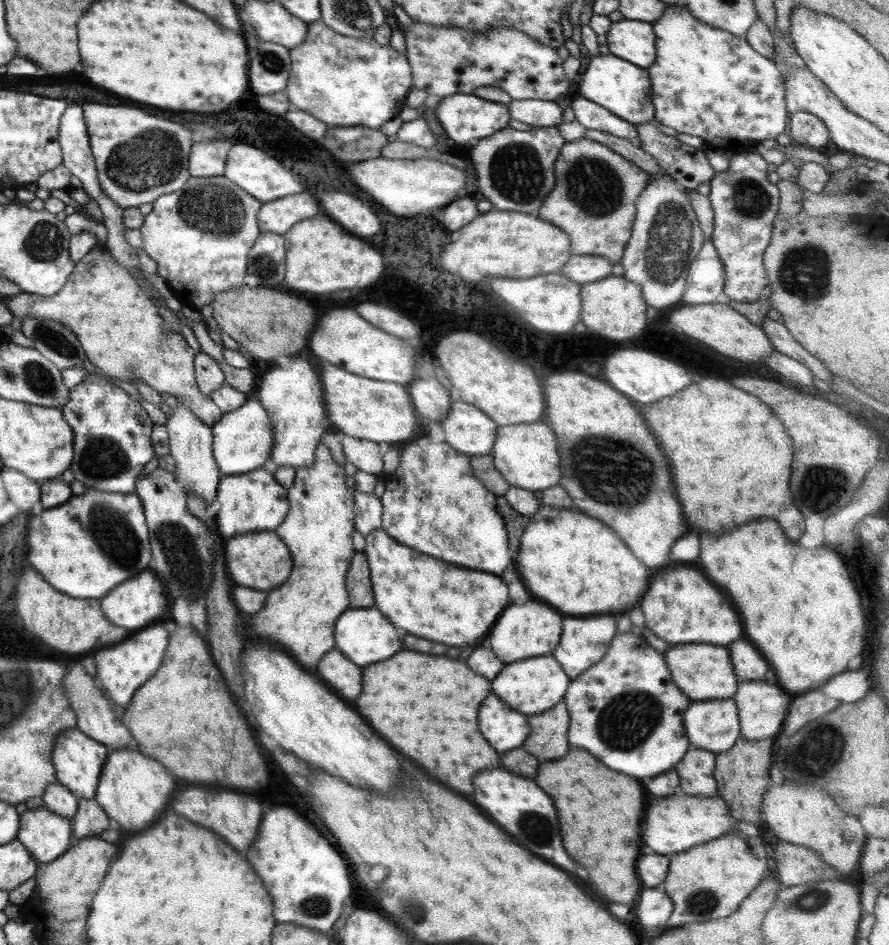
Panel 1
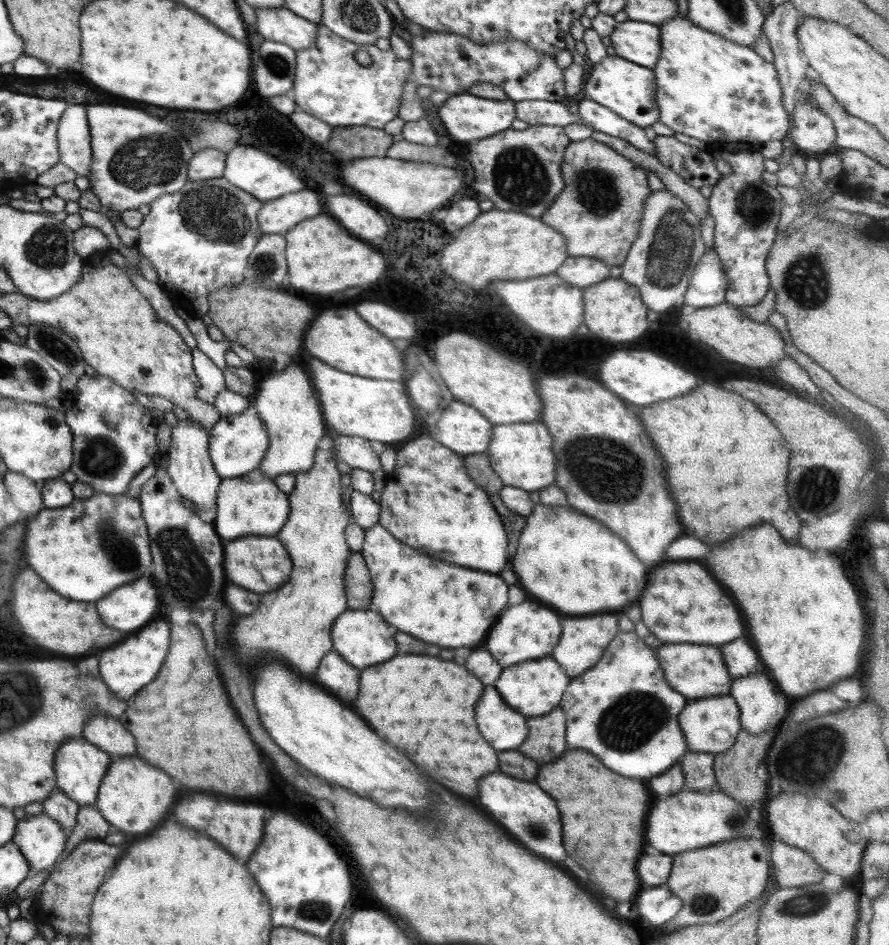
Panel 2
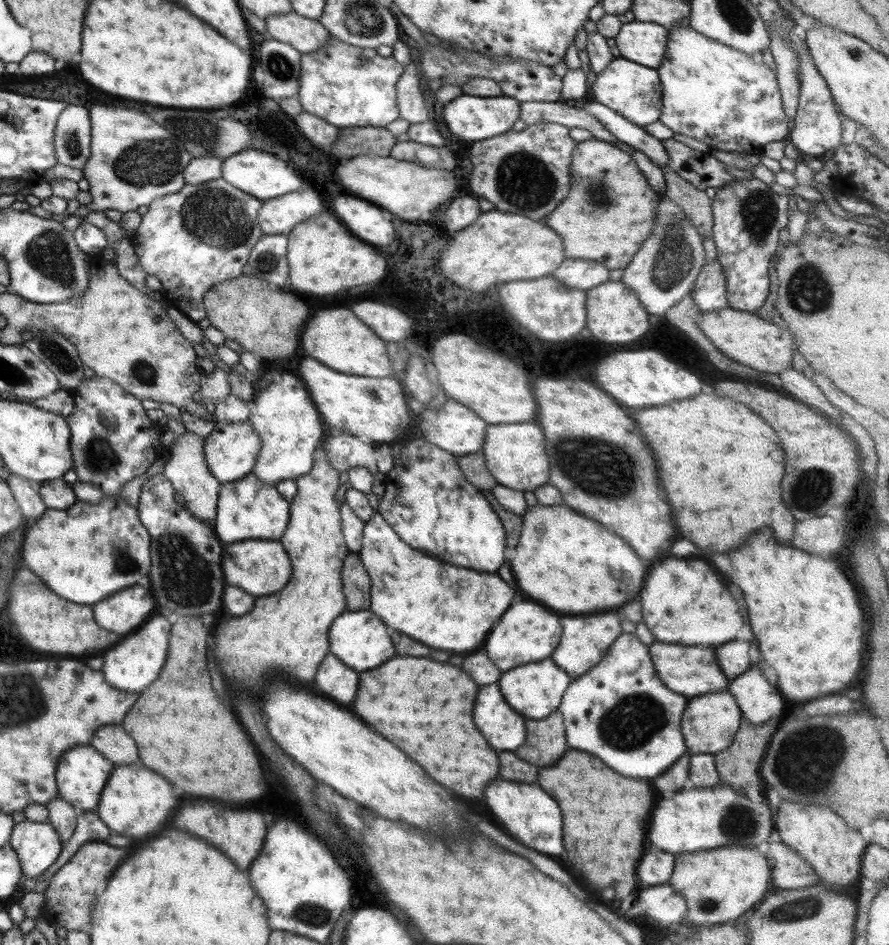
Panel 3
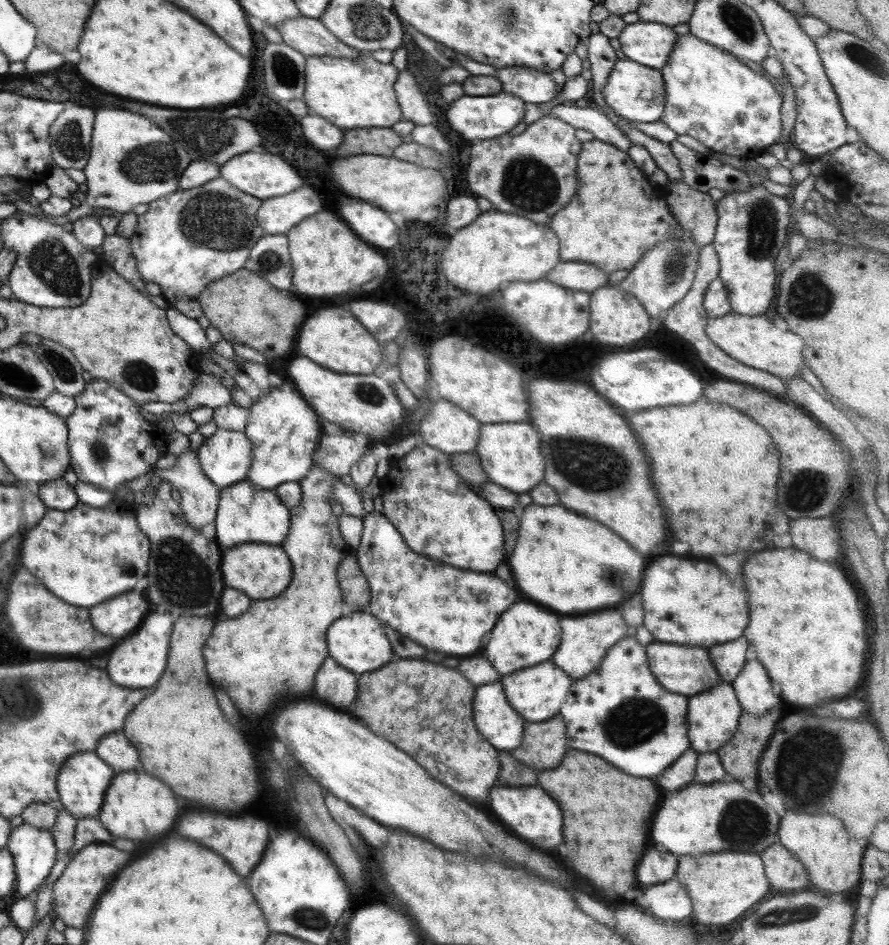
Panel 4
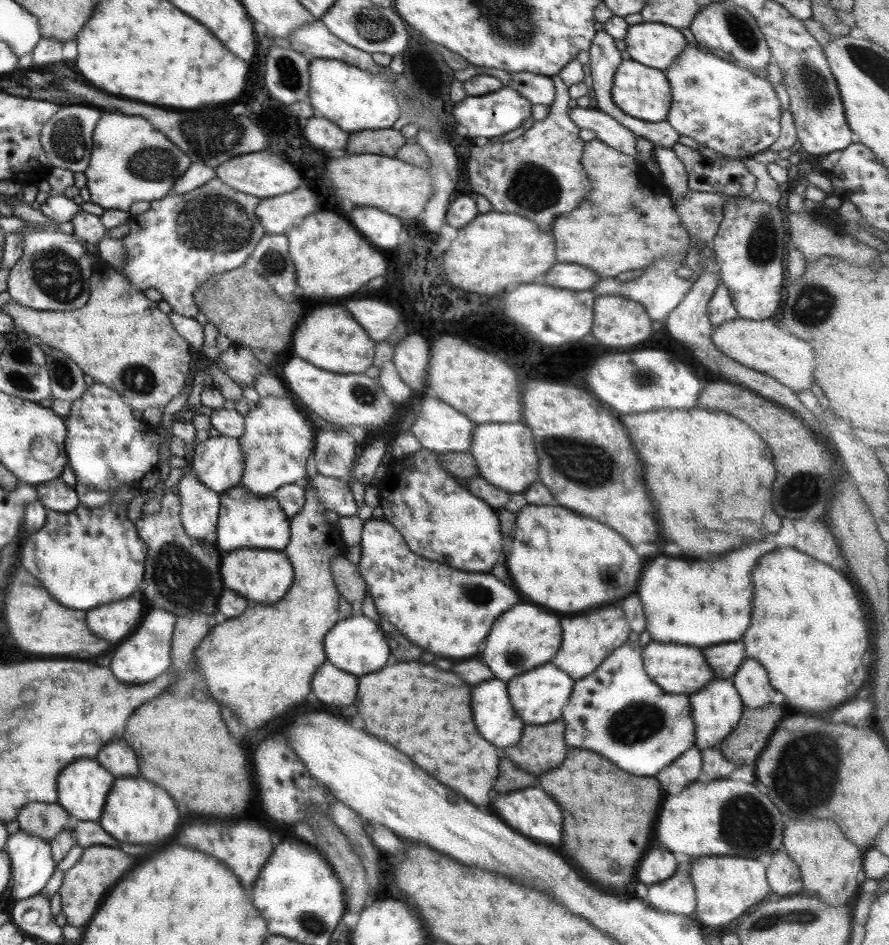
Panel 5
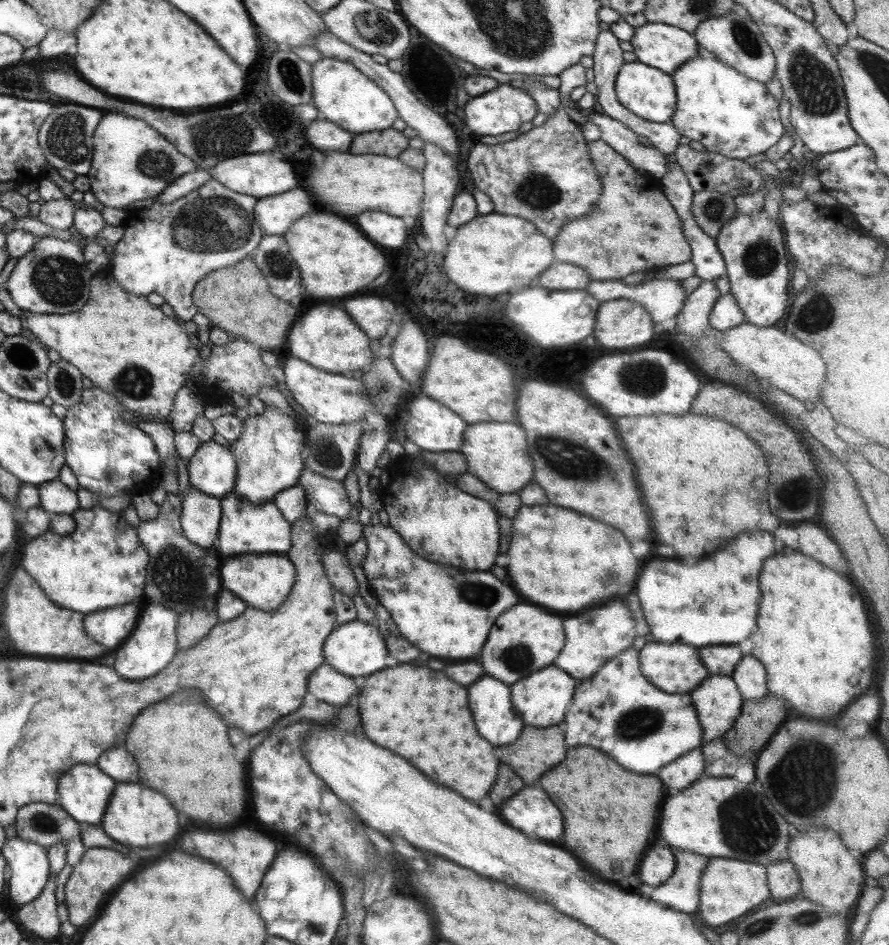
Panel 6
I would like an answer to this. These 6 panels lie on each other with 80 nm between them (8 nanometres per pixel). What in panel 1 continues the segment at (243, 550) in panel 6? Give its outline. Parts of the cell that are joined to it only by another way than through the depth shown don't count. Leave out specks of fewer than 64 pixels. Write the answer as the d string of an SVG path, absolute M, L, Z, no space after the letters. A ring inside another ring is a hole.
M258 468L236 475L222 475L216 486L219 510L214 516L217 534L237 536L247 532L274 532L288 510L286 488L274 478L268 468Z

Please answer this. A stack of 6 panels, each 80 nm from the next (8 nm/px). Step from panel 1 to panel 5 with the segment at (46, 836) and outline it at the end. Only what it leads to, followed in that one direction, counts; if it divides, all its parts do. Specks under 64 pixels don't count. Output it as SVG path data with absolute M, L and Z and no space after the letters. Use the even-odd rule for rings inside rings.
M21 829L11 833L5 846L11 859L11 896L23 900L41 893L47 879L54 873L55 862L46 840Z

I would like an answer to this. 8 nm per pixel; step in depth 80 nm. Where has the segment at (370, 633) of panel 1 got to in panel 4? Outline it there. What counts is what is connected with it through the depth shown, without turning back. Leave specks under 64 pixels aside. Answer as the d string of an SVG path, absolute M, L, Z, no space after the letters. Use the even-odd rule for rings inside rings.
M366 610L359 612L349 612L334 620L326 630L326 645L328 655L344 669L353 672L353 674L361 674L361 672L371 672L377 670L379 666L387 664L391 654L389 642L383 634L381 622Z

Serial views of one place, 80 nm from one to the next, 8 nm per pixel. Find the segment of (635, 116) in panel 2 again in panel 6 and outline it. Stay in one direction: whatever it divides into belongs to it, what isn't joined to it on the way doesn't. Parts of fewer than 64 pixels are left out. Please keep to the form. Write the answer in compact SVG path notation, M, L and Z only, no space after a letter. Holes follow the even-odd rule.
M623 62L615 77L614 92L619 104L649 122L664 123L675 110L675 85L671 75L641 62Z

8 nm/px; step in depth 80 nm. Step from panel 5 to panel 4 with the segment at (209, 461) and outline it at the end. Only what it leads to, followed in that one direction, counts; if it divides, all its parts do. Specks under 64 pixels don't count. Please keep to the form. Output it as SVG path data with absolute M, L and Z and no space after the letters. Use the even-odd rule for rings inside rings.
M217 427L196 450L203 474L218 488L241 482L252 463L252 444L243 431Z

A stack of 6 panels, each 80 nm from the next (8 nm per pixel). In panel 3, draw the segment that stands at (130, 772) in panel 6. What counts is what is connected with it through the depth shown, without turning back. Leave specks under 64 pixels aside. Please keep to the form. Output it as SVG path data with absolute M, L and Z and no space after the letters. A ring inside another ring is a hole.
M119 725L98 726L88 744L115 765L128 765L137 758L133 740Z

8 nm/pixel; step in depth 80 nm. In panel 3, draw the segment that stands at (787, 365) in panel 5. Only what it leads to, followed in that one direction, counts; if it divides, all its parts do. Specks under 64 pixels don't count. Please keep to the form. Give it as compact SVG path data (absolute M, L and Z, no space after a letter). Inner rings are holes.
M729 307L717 312L701 313L696 325L703 336L733 362L739 362L759 372L775 374L779 374L790 365L791 347L795 344L792 334L785 326L769 323L756 314L739 312Z

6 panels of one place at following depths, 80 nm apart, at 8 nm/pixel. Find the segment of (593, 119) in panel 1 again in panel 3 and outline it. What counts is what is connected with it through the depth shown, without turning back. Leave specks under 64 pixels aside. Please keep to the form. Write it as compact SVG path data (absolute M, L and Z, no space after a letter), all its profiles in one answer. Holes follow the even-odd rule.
M587 101L582 109L595 118L617 141L624 142L630 148L643 152L657 167L659 164L667 166L666 152L661 141L649 136L643 127L635 126L632 122L595 101Z

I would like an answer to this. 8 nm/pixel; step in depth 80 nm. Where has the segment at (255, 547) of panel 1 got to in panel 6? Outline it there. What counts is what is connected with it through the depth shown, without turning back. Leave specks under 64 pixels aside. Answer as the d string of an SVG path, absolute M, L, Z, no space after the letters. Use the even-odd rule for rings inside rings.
M238 554L226 558L219 568L222 590L232 592L240 598L247 607L267 612L279 606L289 594L295 582L295 567L283 554Z

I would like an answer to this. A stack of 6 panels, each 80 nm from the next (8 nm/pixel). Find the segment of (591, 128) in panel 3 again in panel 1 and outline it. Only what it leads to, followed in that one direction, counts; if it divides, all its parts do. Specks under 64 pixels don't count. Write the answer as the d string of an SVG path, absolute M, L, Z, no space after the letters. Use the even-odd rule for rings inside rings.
M513 100L506 105L509 118L530 127L553 127L560 123L562 111L554 101Z

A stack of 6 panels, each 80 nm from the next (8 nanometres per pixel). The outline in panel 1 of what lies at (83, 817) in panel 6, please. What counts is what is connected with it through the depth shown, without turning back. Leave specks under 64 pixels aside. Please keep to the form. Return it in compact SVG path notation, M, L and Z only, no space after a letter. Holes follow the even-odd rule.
M76 726L59 731L54 738L50 752L56 781L61 786L65 786L77 798L93 799L97 786L96 782L108 751L109 748L83 734Z

